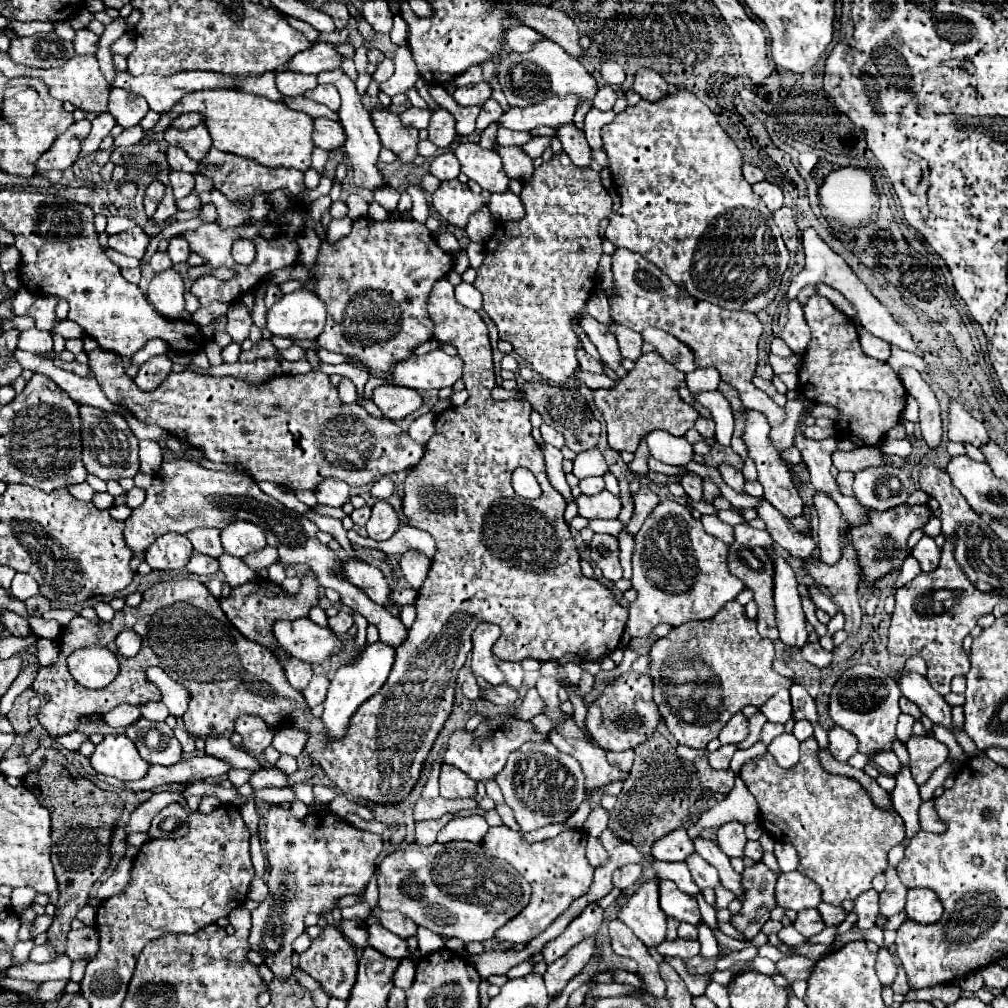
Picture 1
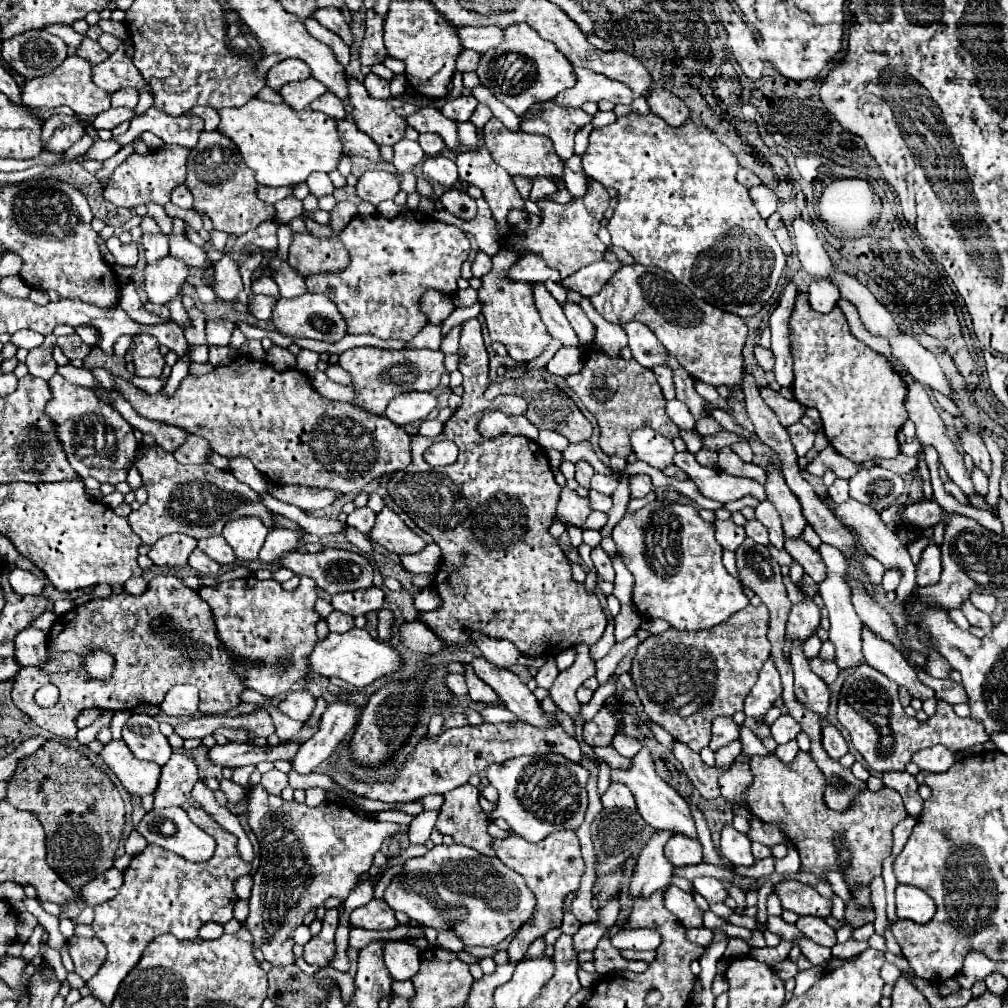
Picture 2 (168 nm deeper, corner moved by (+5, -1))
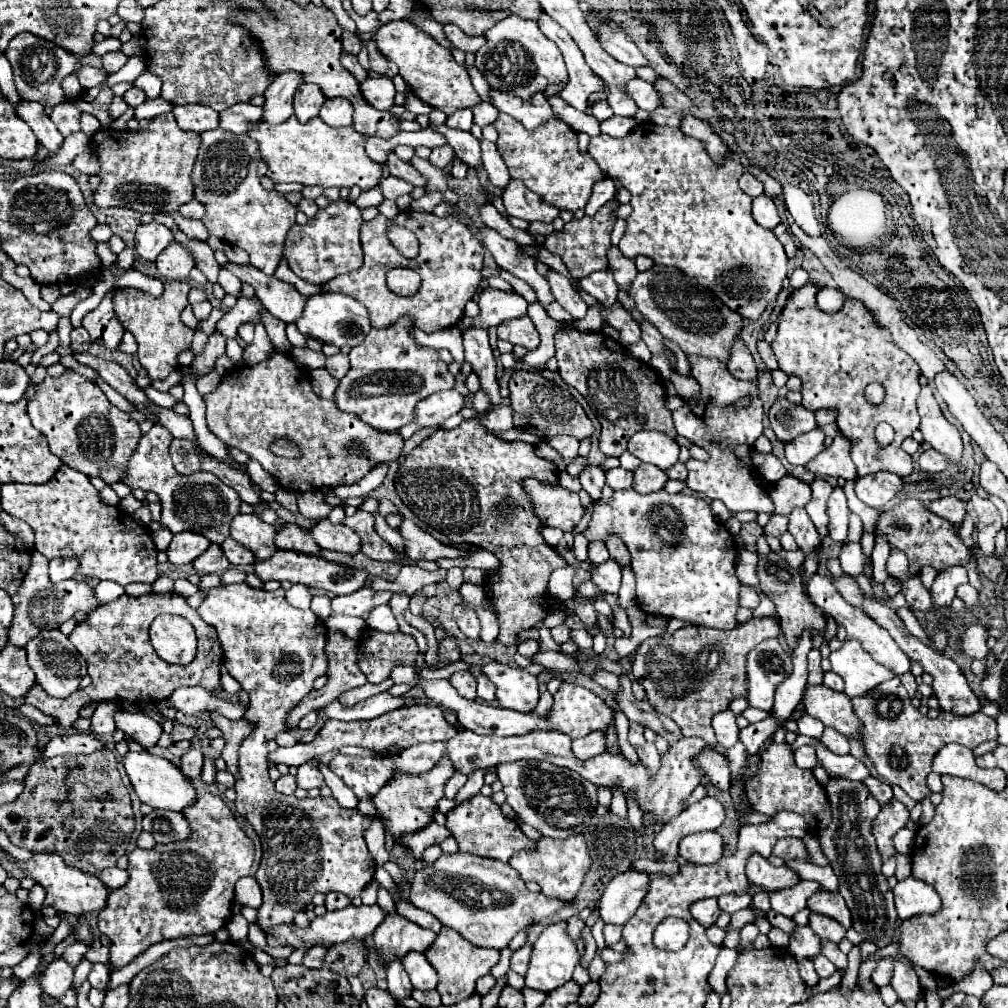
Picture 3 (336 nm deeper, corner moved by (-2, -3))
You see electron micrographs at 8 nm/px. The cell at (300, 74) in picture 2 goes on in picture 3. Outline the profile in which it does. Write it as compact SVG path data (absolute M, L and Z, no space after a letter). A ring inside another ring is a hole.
M285 72L277 76L269 88L265 90L263 104L263 120L269 124L281 124L293 114L293 94L301 84L301 76L297 72Z

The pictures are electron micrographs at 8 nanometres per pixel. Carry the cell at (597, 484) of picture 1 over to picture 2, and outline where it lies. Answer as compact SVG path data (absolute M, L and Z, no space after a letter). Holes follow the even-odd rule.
M596 474L590 482L592 490L598 490L600 494L606 494L606 496L610 496L616 490L616 486L618 486L618 480L608 478L608 476L600 476L600 474Z

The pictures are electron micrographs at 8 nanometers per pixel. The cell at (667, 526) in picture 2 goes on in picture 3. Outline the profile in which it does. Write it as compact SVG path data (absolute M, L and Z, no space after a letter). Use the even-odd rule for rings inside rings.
M633 488L615 490L609 502L595 502L589 526L585 530L587 542L605 542L611 534L619 536L631 554L631 568L637 580L639 608L653 616L681 618L697 626L709 626L717 630L735 628L735 612L739 608L741 582L735 574L737 542L729 530L713 516L707 500L687 494L667 494L665 490L639 494Z

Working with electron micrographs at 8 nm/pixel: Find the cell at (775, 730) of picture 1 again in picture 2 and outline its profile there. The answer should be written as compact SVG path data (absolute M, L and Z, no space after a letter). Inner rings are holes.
M780 716L778 720L772 722L770 730L772 730L772 738L778 744L786 744L796 738L796 734L800 732L800 724L792 716Z

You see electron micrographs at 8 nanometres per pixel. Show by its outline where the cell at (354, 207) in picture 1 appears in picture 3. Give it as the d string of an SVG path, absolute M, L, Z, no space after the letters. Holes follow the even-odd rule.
M345 200L331 202L327 208L319 210L313 218L309 218L307 224L299 226L295 224L287 238L283 248L283 258L287 260L289 268L303 280L311 284L323 286L331 278L339 274L353 272L363 262L363 252L359 244L359 228L361 228L361 210Z

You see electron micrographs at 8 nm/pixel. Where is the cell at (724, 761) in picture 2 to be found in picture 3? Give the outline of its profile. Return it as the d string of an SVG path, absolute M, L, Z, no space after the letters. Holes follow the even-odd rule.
M793 710L793 714L785 720L769 716L761 722L755 722L755 724L749 724L747 728L743 728L741 730L741 740L745 742L745 748L749 750L749 754L755 754L765 744L765 740L769 740L775 734L777 728L783 728L787 720L799 720L799 718L801 718L799 710Z

